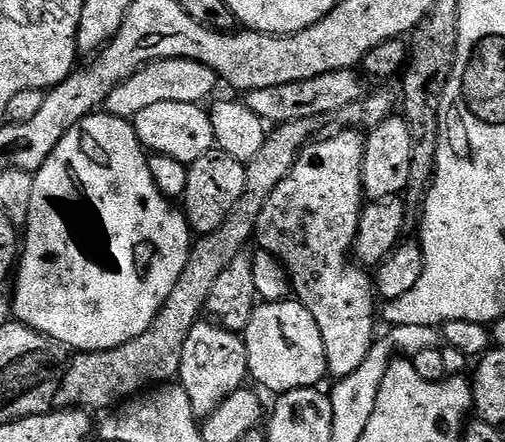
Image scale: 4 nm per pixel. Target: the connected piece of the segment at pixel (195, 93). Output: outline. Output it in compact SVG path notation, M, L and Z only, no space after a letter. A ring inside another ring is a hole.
M187 58L156 60L143 65L138 72L131 74L131 78L115 86L115 90L111 90L111 94L106 98L104 107L112 116L132 118L139 114L139 110L147 110L147 106L155 106L158 102L204 105L214 95L212 92L216 90L217 84L219 85L219 78L215 70L211 70L211 66L205 66L203 62Z

